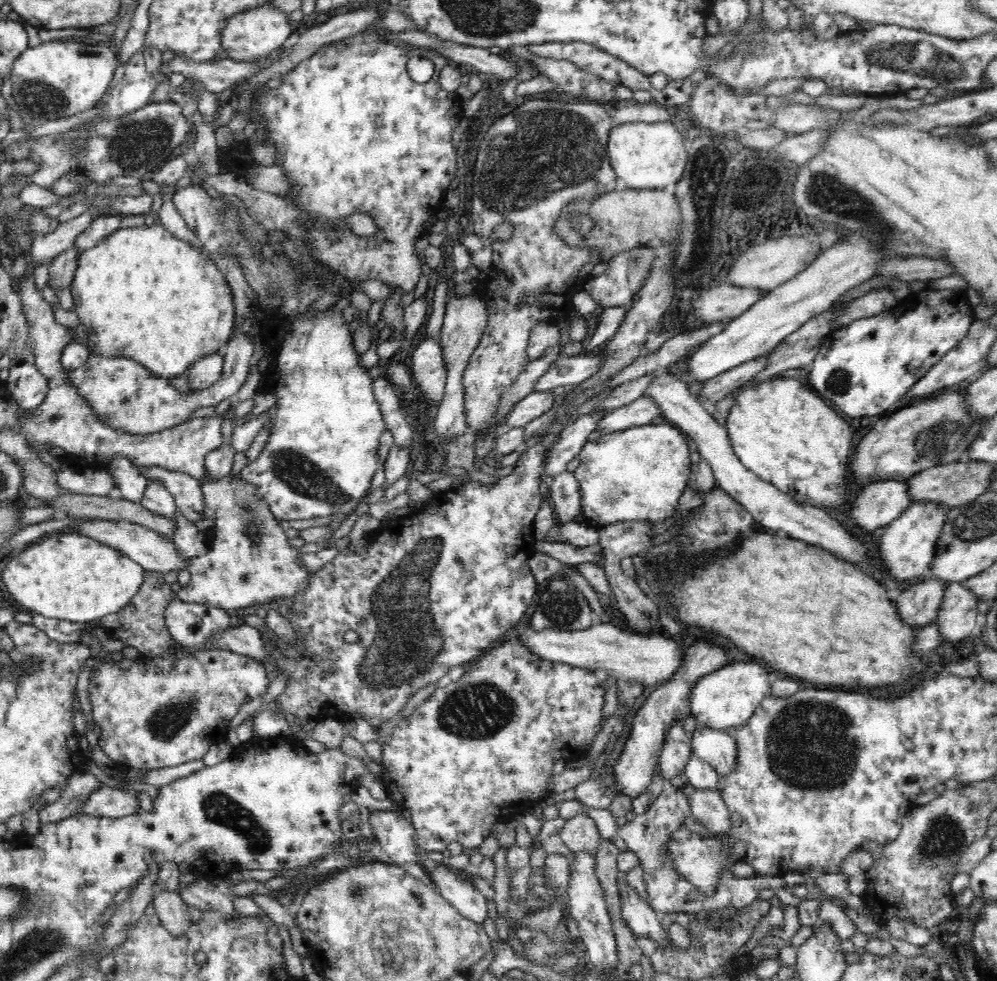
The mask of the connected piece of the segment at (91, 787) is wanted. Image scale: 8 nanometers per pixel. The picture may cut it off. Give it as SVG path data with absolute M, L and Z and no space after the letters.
M89 771L75 773L70 777L68 786L61 792L61 797L54 803L46 804L39 811L39 828L78 815L80 806L88 800L88 796L103 786L104 784Z

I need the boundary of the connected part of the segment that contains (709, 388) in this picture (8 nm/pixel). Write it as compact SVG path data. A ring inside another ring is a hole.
M773 350L705 381L703 389L698 394L705 409L712 410L716 402L728 396L736 388L744 386L746 382L750 382L759 372L762 372L768 366L772 353Z

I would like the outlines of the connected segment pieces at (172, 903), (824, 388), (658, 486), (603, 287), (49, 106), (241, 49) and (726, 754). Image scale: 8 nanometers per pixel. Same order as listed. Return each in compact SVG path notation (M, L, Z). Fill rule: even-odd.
M162 891L153 902L162 926L168 929L173 938L184 938L188 934L192 921L188 905L176 891Z
M923 288L898 300L892 310L851 322L824 339L808 373L809 387L826 401L826 404L850 418L884 414L890 406L904 398L930 368L936 366L942 357L954 348L967 334L975 315L966 295L966 290Z
M669 422L601 433L584 445L579 459L580 466L573 474L580 486L582 514L587 523L598 528L616 522L666 522L678 512L679 500L691 475L688 436Z
M651 246L634 247L621 252L608 264L608 269L598 277L591 277L583 284L583 290L592 295L599 306L608 308L611 306L625 306L632 303L634 297L641 291L646 280L650 278L654 270L654 262L658 260L656 248Z
M52 40L29 47L19 55L9 76L13 100L22 119L32 117L55 121L72 117L91 109L106 94L117 64L117 54L105 44L95 46Z
M274 2L263 3L262 6L243 11L227 19L227 26L223 28L221 34L221 48L229 55L230 59L241 61L258 61L271 51L281 50L288 45L292 39L289 16L278 7L274 7Z
M697 722L690 736L692 752L714 767L720 774L728 774L736 762L737 745L732 734L724 733Z

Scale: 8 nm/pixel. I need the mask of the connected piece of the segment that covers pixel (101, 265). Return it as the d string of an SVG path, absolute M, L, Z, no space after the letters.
M154 223L151 226L134 226L134 227L120 227L117 231L109 234L103 240L100 240L96 246L92 246L79 254L78 267L75 270L73 281L71 282L71 294L74 302L74 312L76 312L79 322L86 329L86 337L88 337L88 348L91 353L96 356L106 358L126 358L128 360L144 366L152 372L155 377L162 377L170 379L176 377L188 366L190 362L198 360L206 354L212 352L223 351L230 334L236 327L234 322L234 304L232 303L232 290L228 285L225 277L220 273L216 266L215 260L209 255L202 254L203 248L197 248L185 240L180 240L172 236L171 232L166 230L162 224Z

